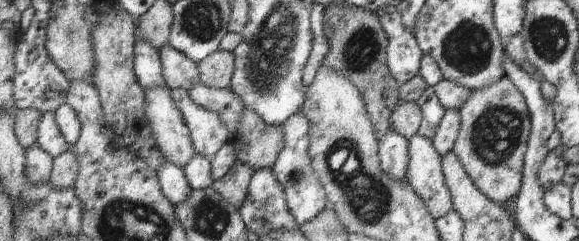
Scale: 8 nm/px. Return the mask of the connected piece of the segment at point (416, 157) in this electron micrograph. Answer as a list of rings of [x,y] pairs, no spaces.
[[[415,134],[408,139],[407,181],[425,202],[429,213],[442,218],[452,210],[452,195],[442,172],[442,158],[430,139]]]

